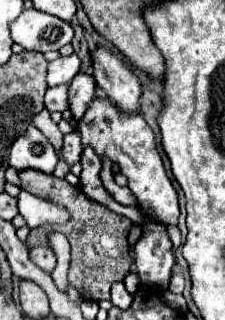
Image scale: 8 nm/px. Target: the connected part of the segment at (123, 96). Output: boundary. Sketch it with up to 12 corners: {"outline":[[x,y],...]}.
{"outline":[[105,47],[91,53],[93,77],[123,113],[137,113],[141,83]]}

